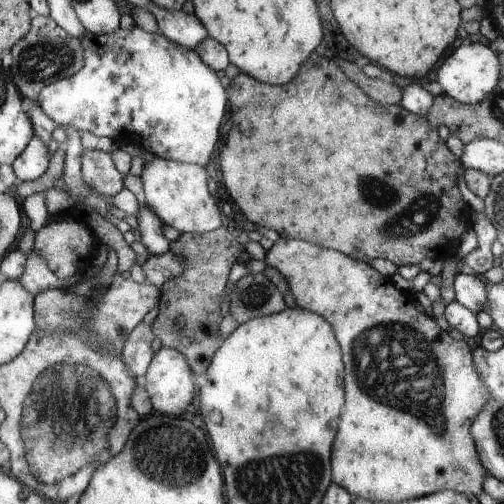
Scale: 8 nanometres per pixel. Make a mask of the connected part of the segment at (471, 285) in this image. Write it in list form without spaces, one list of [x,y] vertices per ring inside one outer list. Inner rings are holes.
[[[460,271],[456,274],[453,287],[456,301],[471,310],[474,314],[482,312],[487,304],[487,281],[470,271]]]

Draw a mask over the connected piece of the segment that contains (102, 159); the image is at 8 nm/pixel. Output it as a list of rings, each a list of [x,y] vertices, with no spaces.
[[[84,148],[81,159],[82,178],[90,188],[114,196],[124,188],[122,174],[116,170],[110,153]]]

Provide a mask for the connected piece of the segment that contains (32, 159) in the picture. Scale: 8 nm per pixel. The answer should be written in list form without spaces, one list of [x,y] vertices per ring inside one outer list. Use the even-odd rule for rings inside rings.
[[[38,135],[32,138],[27,148],[13,162],[18,182],[40,178],[49,167],[51,156],[48,145]]]

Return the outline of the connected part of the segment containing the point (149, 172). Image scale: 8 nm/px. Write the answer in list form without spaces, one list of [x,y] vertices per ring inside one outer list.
[[[156,155],[142,167],[140,176],[145,192],[144,203],[154,210],[163,224],[170,224],[181,234],[205,233],[222,227],[220,208],[210,196],[206,186],[208,174],[203,166]]]

